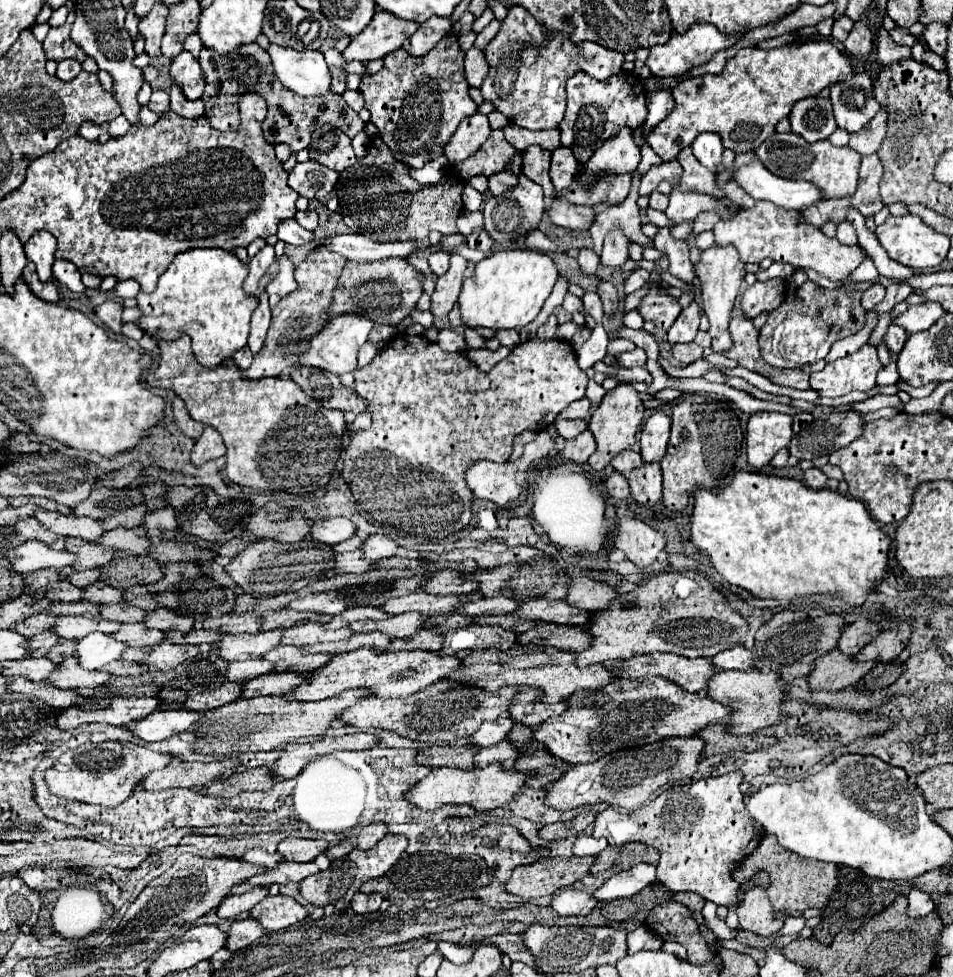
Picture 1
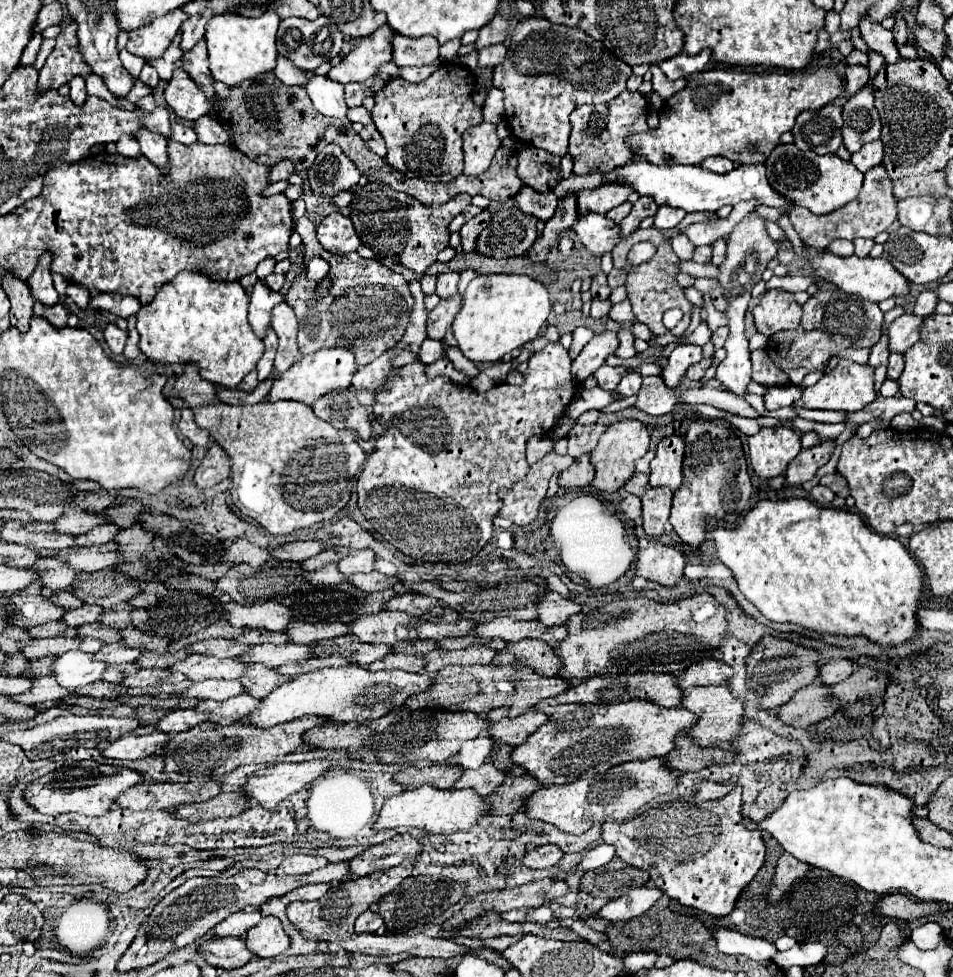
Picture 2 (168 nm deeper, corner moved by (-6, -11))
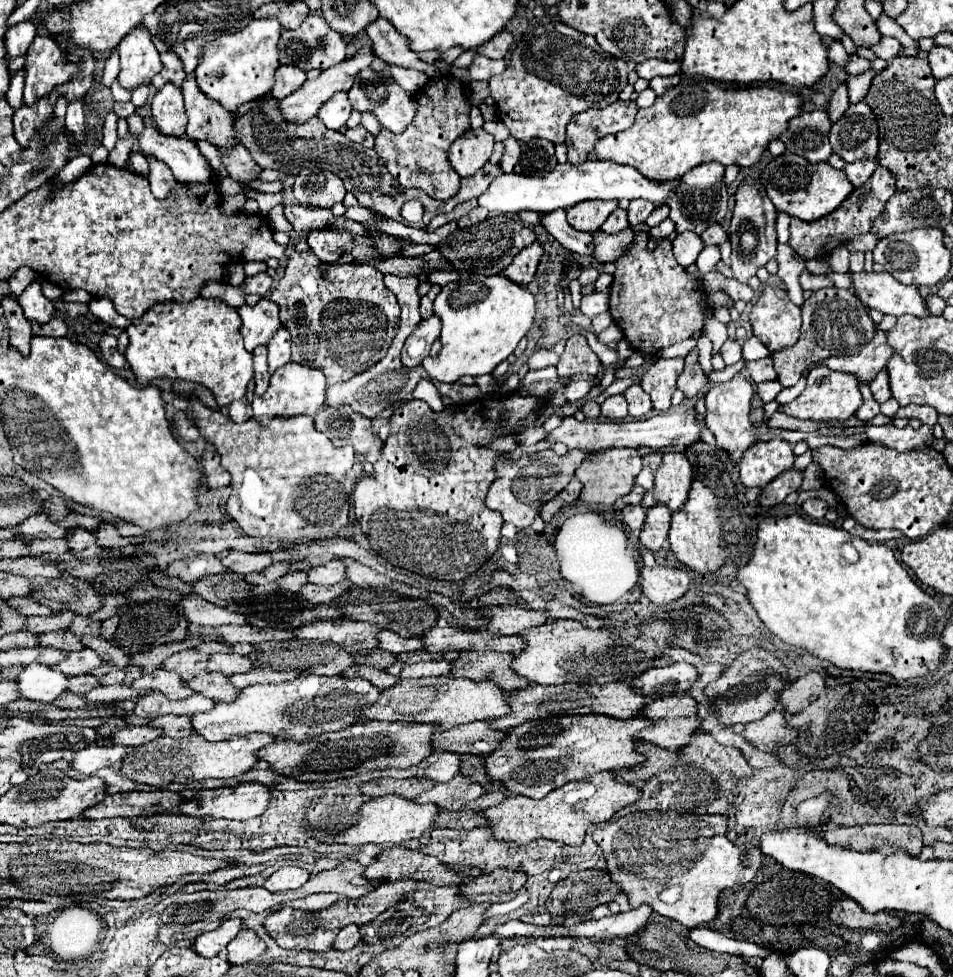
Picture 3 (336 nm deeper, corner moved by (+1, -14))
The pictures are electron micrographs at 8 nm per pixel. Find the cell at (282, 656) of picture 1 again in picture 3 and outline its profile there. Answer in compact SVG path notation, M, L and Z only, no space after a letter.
M200 673L196 679L186 681L186 685L204 697L210 697L212 701L228 701L236 699L238 689L234 689L228 683L228 677L222 673Z

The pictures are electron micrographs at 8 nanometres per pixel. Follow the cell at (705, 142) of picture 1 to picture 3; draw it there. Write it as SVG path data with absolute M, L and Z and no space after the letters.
M702 163L700 167L688 171L680 177L680 183L676 187L676 193L668 195L664 199L664 205L670 207L670 219L676 225L676 233L694 231L702 233L712 223L722 225L726 213L728 213L728 189L724 183L724 165L720 163Z

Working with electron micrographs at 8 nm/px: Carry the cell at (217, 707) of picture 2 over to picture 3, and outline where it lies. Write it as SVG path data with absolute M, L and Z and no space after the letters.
M164 715L164 717L158 717L158 719L152 719L148 725L150 727L160 727L164 731L166 737L184 737L184 735L192 735L192 725L188 723L190 717L186 715Z

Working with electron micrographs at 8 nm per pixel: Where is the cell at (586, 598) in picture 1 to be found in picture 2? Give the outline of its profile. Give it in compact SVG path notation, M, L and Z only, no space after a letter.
M549 592L539 602L539 618L547 626L565 624L573 614L577 614L583 606L573 598L563 598L559 592Z

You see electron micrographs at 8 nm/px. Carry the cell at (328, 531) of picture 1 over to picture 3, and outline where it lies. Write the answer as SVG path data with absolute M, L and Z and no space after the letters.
M230 551L222 559L222 565L228 573L250 575L250 573L262 571L268 565L272 565L272 553L238 553L238 551Z

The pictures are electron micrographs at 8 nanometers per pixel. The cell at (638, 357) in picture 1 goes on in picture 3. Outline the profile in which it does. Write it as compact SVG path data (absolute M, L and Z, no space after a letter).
M614 395L614 397L608 397L604 403L602 403L602 415L608 417L608 419L624 419L628 417L628 407L626 407L626 399L622 395Z

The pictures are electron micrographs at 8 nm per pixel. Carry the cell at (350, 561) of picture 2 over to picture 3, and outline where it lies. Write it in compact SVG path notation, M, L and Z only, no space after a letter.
M330 561L308 571L308 583L314 585L334 585L344 579L344 565L340 561Z

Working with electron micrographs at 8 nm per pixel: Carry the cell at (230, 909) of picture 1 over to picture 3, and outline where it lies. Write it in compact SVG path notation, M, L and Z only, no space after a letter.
M226 919L220 923L218 929L202 933L200 937L196 937L192 949L202 957L216 957L236 937L236 933L240 931L240 925L242 925L240 919Z

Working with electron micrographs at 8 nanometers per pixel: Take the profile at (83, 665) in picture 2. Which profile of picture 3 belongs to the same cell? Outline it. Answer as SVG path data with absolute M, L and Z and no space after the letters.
M28 665L16 679L20 699L36 701L36 703L52 703L56 697L64 693L64 683L68 683L66 675L58 675L48 665Z

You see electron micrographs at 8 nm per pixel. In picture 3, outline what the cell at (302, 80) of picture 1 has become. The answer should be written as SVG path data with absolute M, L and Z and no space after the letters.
M336 93L332 99L328 99L322 107L320 107L320 119L322 123L326 123L330 129L338 131L340 127L346 125L348 117L352 113L352 105L348 101L346 93Z

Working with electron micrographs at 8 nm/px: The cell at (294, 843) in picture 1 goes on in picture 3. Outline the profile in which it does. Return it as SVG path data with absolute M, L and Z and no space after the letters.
M284 865L280 867L278 871L274 871L266 883L264 883L264 889L268 891L288 891L288 889L298 889L302 887L306 881L308 881L308 871L302 869L302 867L292 867L292 865Z

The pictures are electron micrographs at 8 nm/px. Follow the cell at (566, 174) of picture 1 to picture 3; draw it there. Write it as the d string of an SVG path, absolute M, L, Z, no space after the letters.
M534 241L532 247L526 247L510 265L508 269L504 269L504 275L508 279L512 279L514 283L526 287L532 279L534 279L534 273L536 273L536 267L538 267L538 261L542 257L542 245L538 241Z

